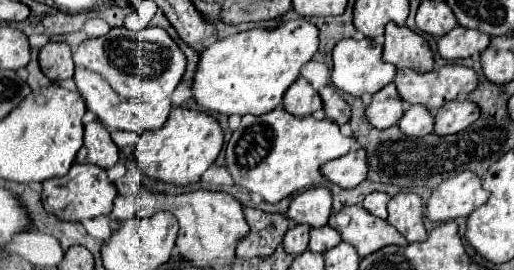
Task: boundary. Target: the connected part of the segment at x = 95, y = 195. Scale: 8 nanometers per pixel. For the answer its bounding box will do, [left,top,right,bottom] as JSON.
[41,163,117,221]

